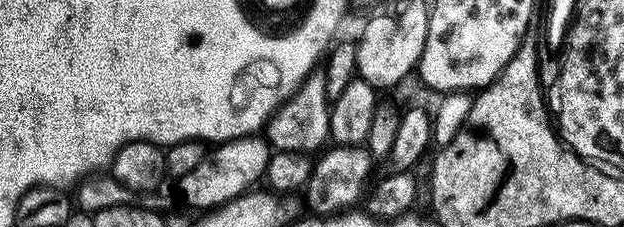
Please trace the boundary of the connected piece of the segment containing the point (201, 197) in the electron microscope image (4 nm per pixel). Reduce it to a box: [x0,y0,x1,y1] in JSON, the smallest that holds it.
[176,137,271,207]

